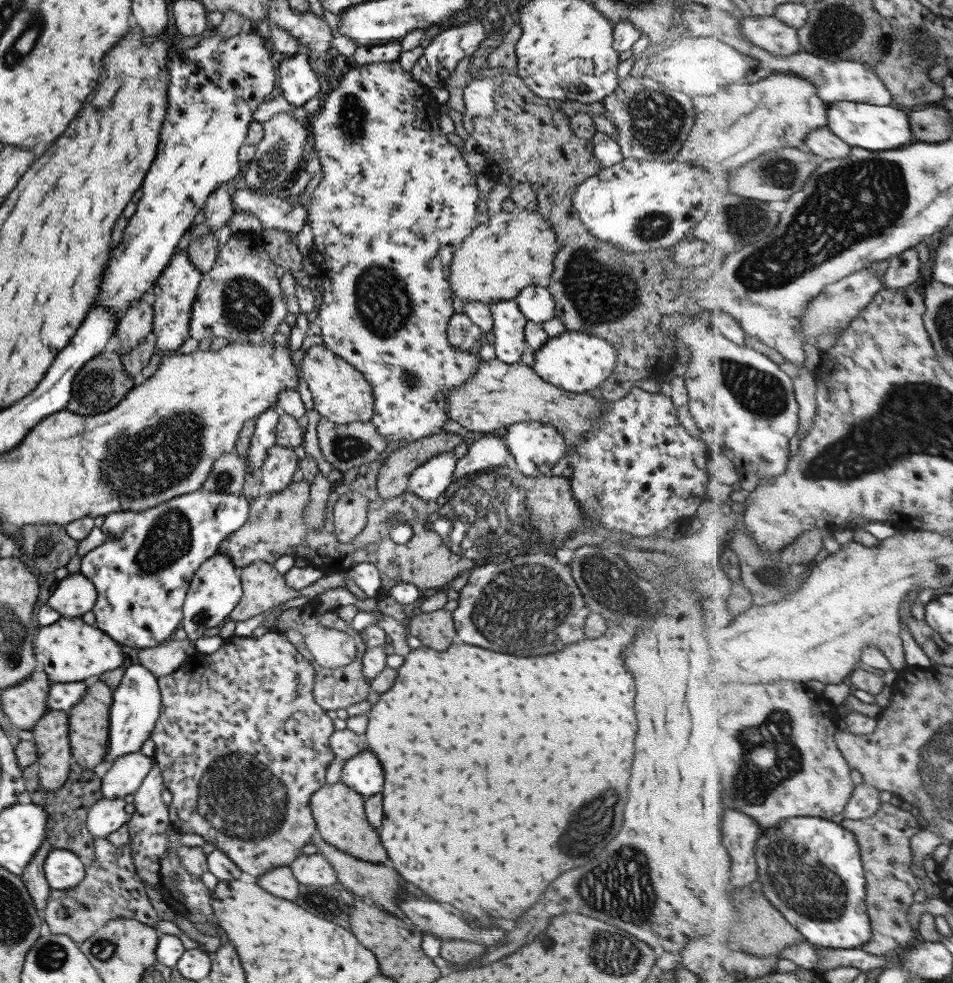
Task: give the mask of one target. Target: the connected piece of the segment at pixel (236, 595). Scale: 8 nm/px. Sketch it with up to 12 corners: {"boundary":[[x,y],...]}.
{"boundary":[[217,552],[196,569],[180,627],[197,640],[230,619],[241,568]]}

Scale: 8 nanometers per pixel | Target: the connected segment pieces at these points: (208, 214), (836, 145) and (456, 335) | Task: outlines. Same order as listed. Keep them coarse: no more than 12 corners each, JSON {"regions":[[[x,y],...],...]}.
{"regions":[[[226,185],[202,208],[204,224],[218,234],[236,212]],[[830,126],[815,130],[806,144],[816,154],[841,159],[853,146]],[[454,313],[447,340],[454,350],[475,350],[483,330]]]}

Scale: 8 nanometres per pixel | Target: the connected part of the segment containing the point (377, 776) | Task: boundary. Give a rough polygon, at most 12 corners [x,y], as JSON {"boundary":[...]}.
{"boundary":[[372,750],[345,760],[339,782],[364,798],[380,792],[384,772]]}

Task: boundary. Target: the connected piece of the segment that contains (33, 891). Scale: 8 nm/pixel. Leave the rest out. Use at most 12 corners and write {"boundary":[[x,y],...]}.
{"boundary":[[44,841],[20,876],[40,913],[50,889],[43,871]]}

